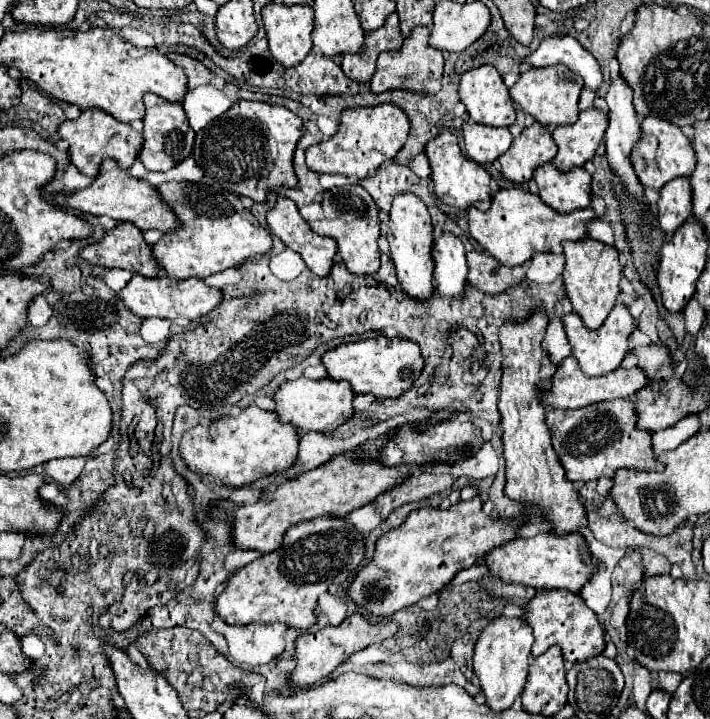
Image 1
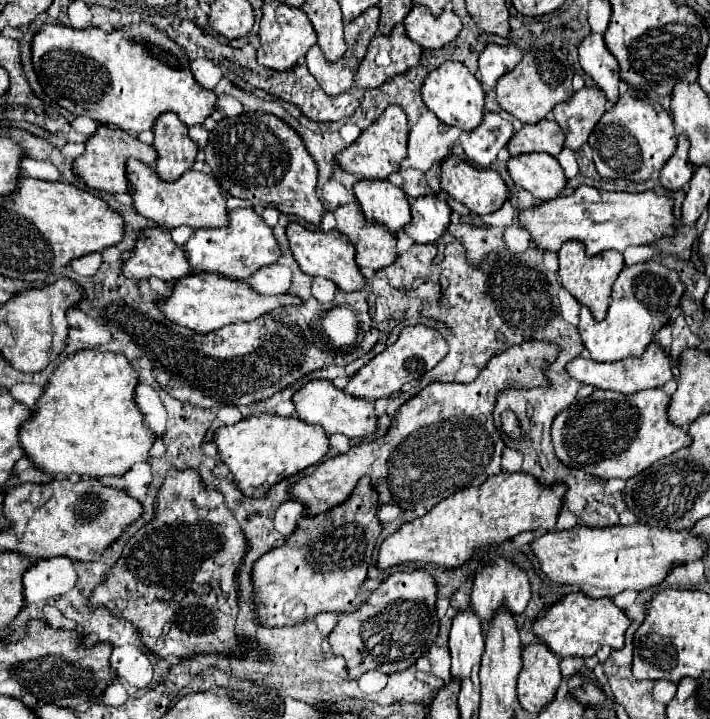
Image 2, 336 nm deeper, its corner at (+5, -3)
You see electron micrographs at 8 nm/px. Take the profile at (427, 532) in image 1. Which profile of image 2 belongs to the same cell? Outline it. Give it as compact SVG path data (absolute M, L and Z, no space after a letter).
M502 472L498 476L490 476L480 488L462 488L452 498L444 498L426 516L402 524L382 542L378 568L386 570L408 562L434 564L444 570L460 568L480 548L498 546L520 532L552 530L562 506L564 492L564 484L544 488L532 476L522 472Z

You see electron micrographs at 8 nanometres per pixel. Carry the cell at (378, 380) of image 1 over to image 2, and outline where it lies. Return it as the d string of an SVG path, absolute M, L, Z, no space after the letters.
M406 326L392 346L388 346L382 354L374 356L366 366L362 366L350 378L344 392L350 394L350 396L356 396L356 398L366 398L370 402L374 402L378 398L388 398L388 396L400 392L400 388L404 384L408 384L408 382L412 382L416 378L422 378L446 354L448 354L446 342L436 330L430 330L426 326Z

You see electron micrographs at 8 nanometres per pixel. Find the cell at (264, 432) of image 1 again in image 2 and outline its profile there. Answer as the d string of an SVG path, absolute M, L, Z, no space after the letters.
M278 414L248 416L232 426L222 426L214 434L214 444L218 456L230 468L236 488L250 498L264 496L264 492L256 488L266 484L272 472L278 474L278 480L288 478L306 466L316 464L328 452L328 436L324 430L314 424L304 424L294 416L284 418Z

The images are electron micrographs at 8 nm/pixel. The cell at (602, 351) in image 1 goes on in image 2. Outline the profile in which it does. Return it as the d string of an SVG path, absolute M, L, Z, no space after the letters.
M654 260L624 268L612 286L610 308L602 322L596 322L588 308L580 310L578 330L586 350L590 352L590 358L594 362L618 362L624 358L638 358L652 342L652 336L668 322L682 294L684 284L678 280L678 274Z

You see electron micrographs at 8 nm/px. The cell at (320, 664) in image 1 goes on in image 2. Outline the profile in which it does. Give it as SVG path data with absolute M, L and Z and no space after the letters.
M426 570L394 572L370 592L370 598L358 610L338 616L338 624L330 632L328 642L332 652L346 660L350 680L360 678L368 670L380 670L384 674L402 672L428 652L438 634L434 588L434 578Z

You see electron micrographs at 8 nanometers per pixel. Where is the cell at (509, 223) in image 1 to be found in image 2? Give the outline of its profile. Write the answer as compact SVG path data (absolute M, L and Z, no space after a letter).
M578 186L570 196L560 200L544 202L542 206L532 206L518 214L524 230L530 232L532 242L538 250L556 252L568 240L578 240L586 246L588 256L596 256L604 250L624 252L628 246L642 246L656 242L662 236L674 234L672 200L656 192L606 192L592 186Z

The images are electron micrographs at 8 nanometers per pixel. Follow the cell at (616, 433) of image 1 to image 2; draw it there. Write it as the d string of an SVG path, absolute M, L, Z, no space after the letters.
M650 388L630 396L610 390L592 392L588 398L570 404L554 418L552 442L558 460L568 468L578 468L600 480L628 480L636 476L656 460L692 444L688 432L668 420L668 402L670 396L660 388Z

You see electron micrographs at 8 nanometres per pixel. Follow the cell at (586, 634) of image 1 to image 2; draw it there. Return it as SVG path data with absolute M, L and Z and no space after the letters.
M572 592L546 608L544 614L534 620L532 630L558 658L588 658L606 644L610 648L622 648L628 626L630 618L620 608L616 608L610 598L588 598L582 592Z

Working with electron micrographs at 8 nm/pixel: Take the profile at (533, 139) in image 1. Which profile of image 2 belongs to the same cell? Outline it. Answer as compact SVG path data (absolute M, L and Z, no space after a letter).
M540 120L536 124L524 124L512 140L508 142L510 156L530 154L530 152L546 152L550 156L558 156L564 144L564 132L554 120Z

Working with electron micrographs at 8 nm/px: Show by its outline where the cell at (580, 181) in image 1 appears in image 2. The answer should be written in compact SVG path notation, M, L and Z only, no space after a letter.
M524 154L508 160L508 172L516 186L528 190L538 200L556 200L566 188L568 178L554 156Z

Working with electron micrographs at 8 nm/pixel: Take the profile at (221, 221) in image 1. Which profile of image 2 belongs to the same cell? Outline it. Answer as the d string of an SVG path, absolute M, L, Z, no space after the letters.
M236 208L228 212L228 226L194 230L186 248L188 262L198 272L214 272L232 280L246 280L256 270L274 264L280 258L280 248L272 230L256 214L254 208Z

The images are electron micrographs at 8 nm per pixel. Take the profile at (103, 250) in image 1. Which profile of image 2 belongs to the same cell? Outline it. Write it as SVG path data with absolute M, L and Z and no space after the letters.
M148 228L142 230L132 256L124 260L122 274L128 278L160 278L166 282L180 280L180 276L192 274L184 248L174 244L168 230Z

